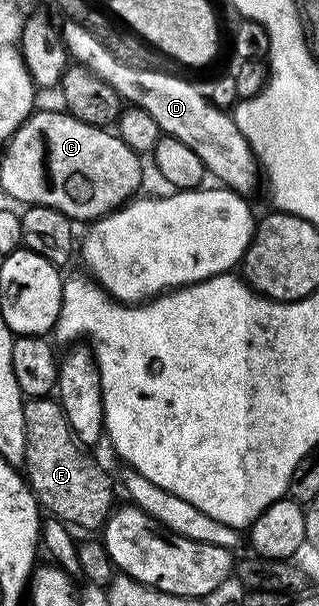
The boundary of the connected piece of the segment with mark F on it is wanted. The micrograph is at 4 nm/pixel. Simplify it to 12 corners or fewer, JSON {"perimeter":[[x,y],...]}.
{"perimeter":[[24,402],[24,476],[40,506],[100,530],[113,481],[60,404]]}

